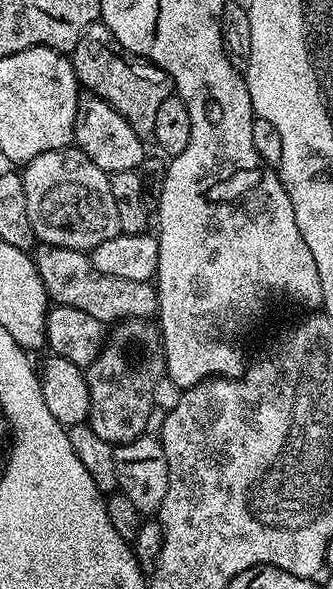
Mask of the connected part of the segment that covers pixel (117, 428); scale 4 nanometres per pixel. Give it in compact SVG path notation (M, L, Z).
M143 317L118 320L106 336L101 354L87 366L87 376L91 395L87 423L91 431L115 447L142 436L155 406L153 392L165 377L165 348L161 342L160 328Z

